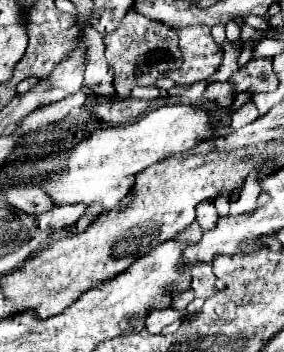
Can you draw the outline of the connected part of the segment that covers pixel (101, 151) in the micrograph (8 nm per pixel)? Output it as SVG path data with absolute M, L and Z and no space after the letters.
M162 106L134 124L118 128L102 128L84 138L74 150L64 156L72 160L72 168L48 174L42 180L42 190L52 196L56 206L64 204L102 204L104 210L112 210L130 190L136 174L154 162L162 162L174 154L194 148L202 140L214 138L218 128L212 124L208 112L192 106Z

